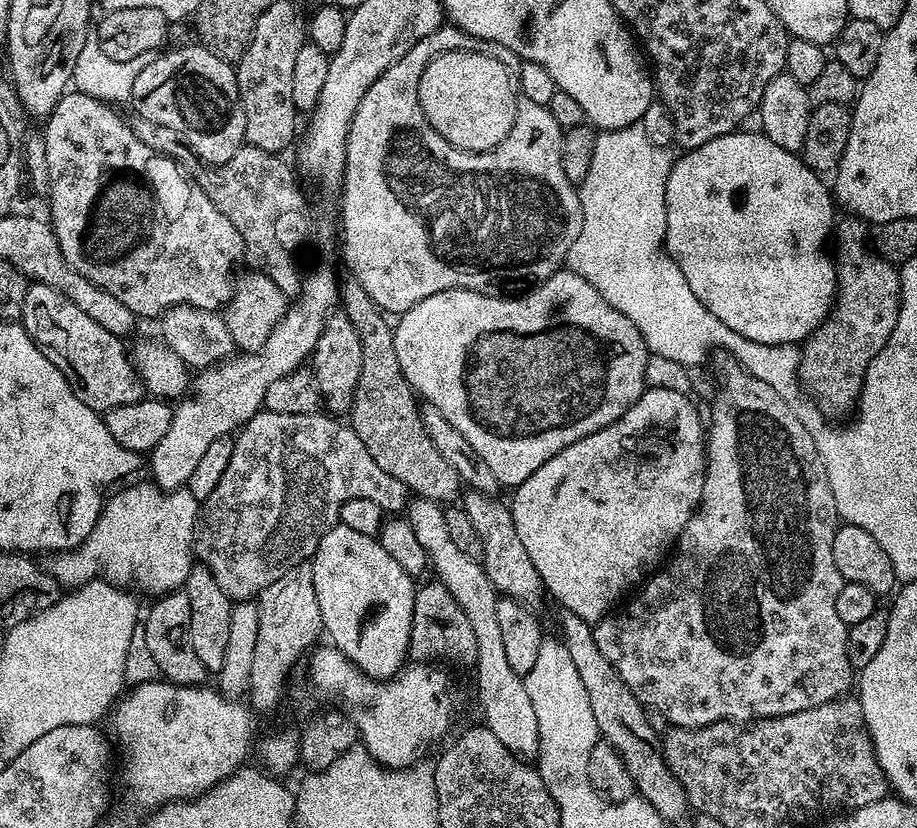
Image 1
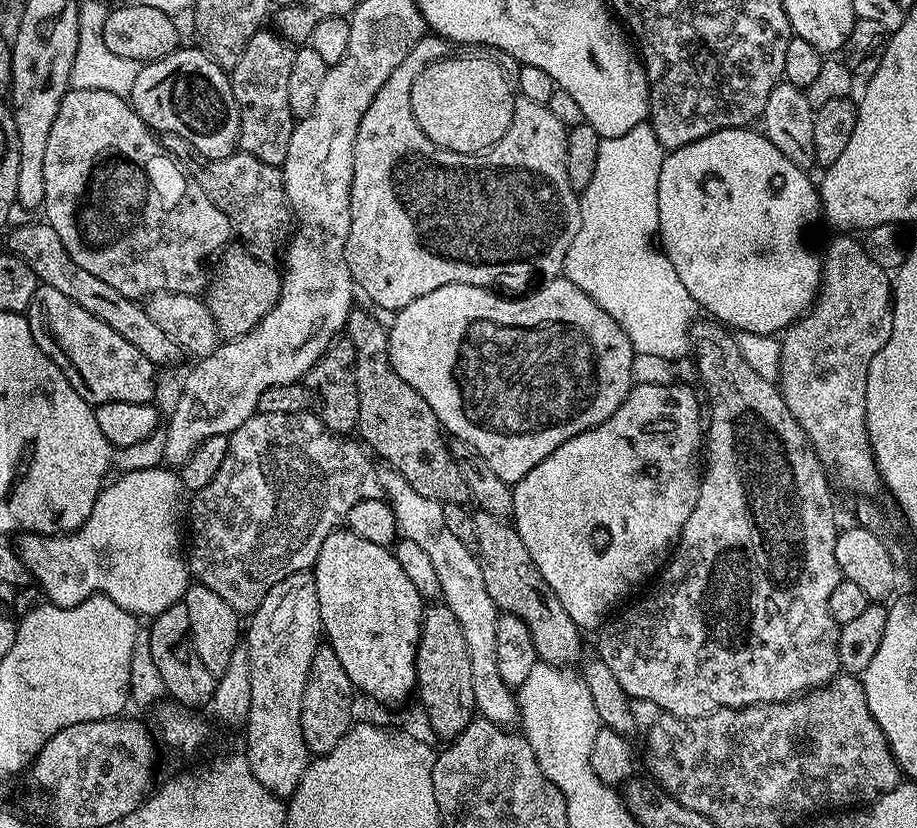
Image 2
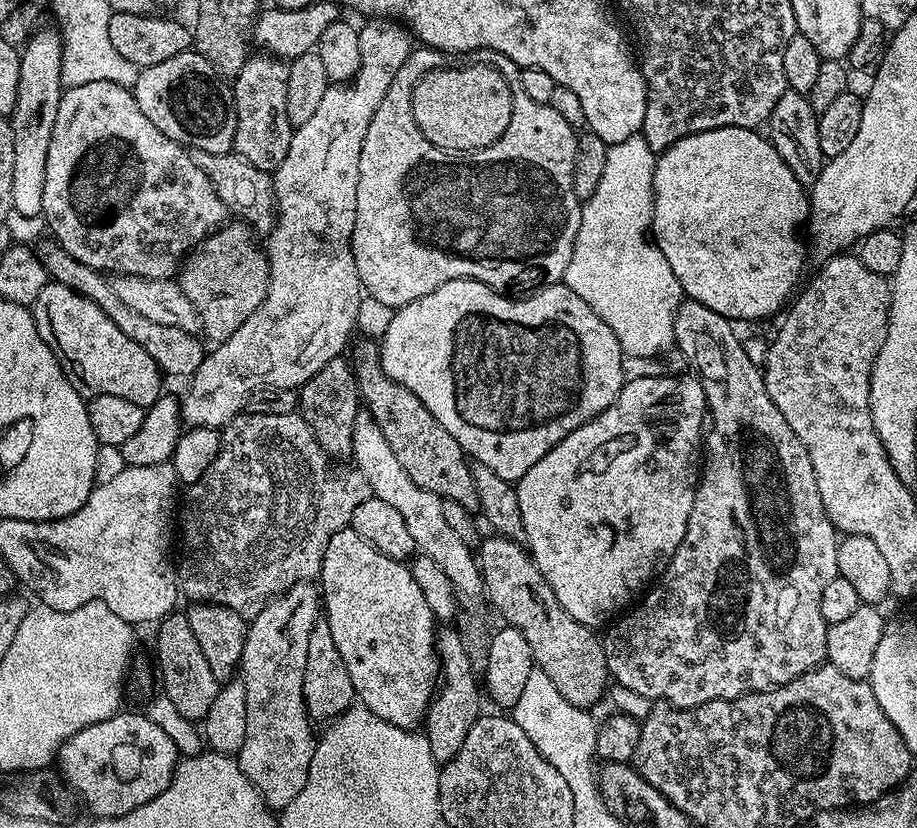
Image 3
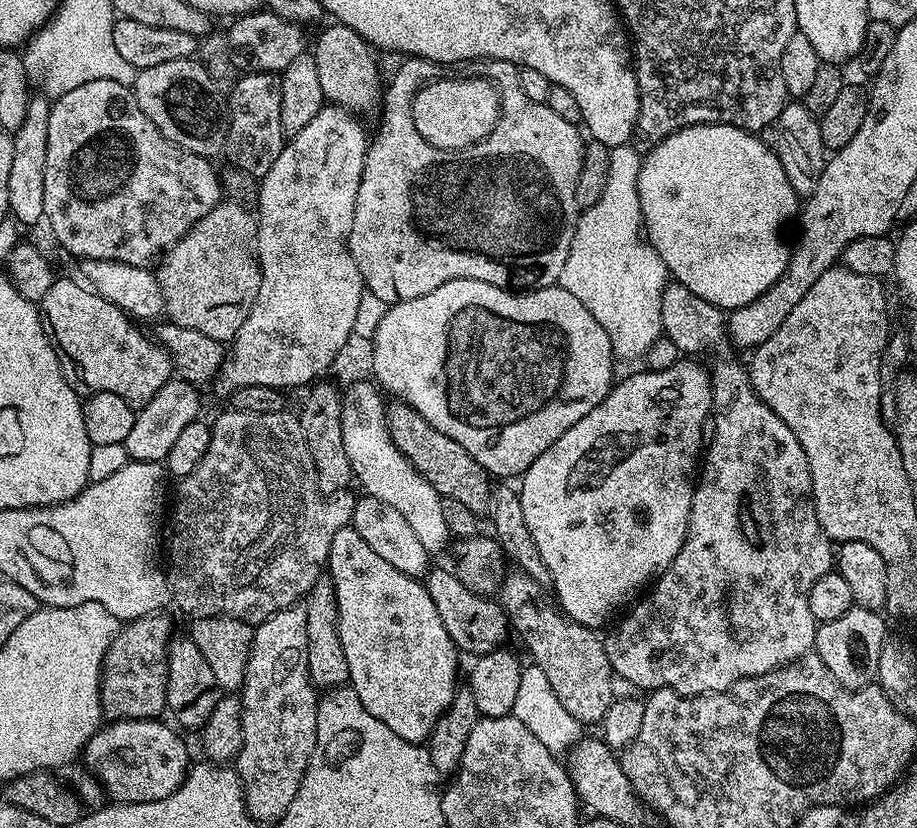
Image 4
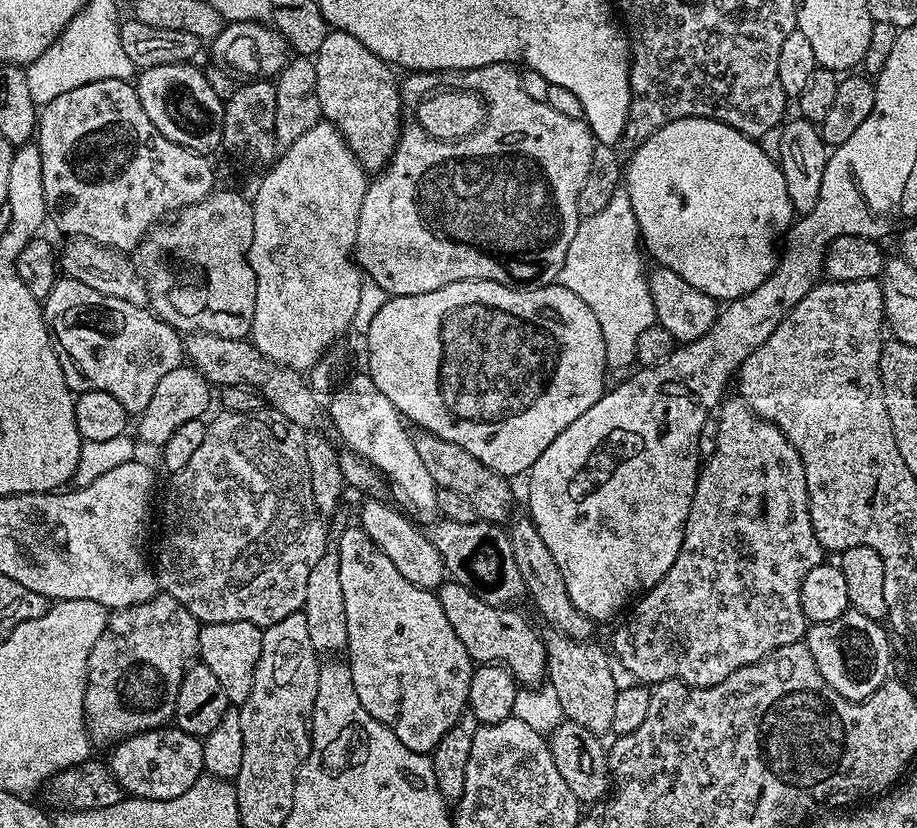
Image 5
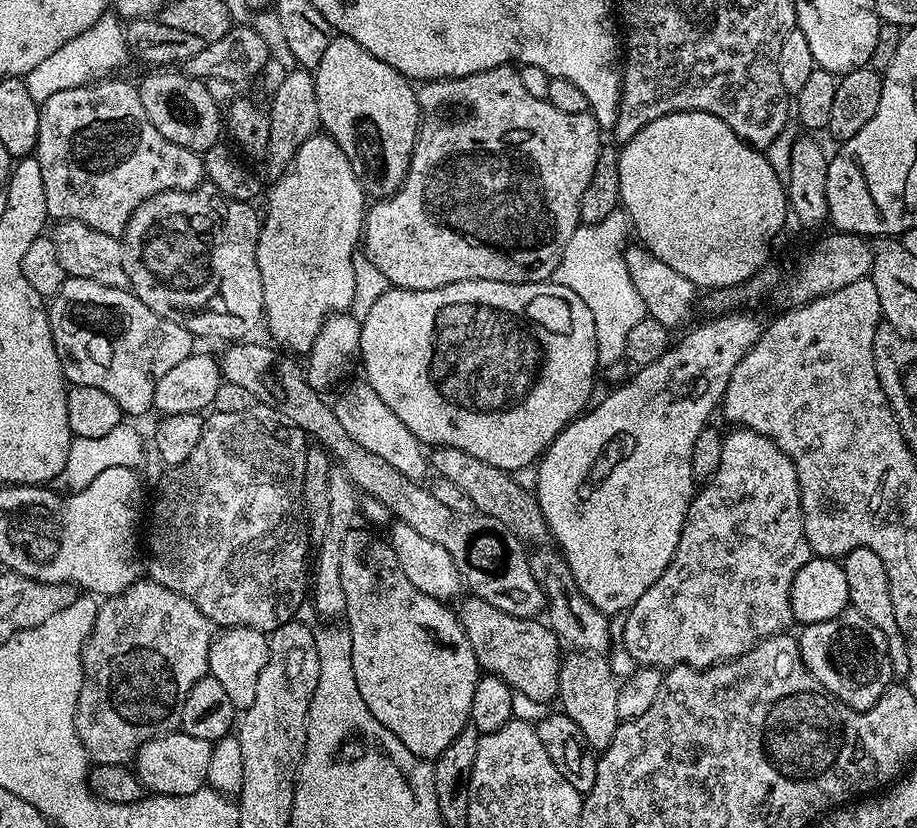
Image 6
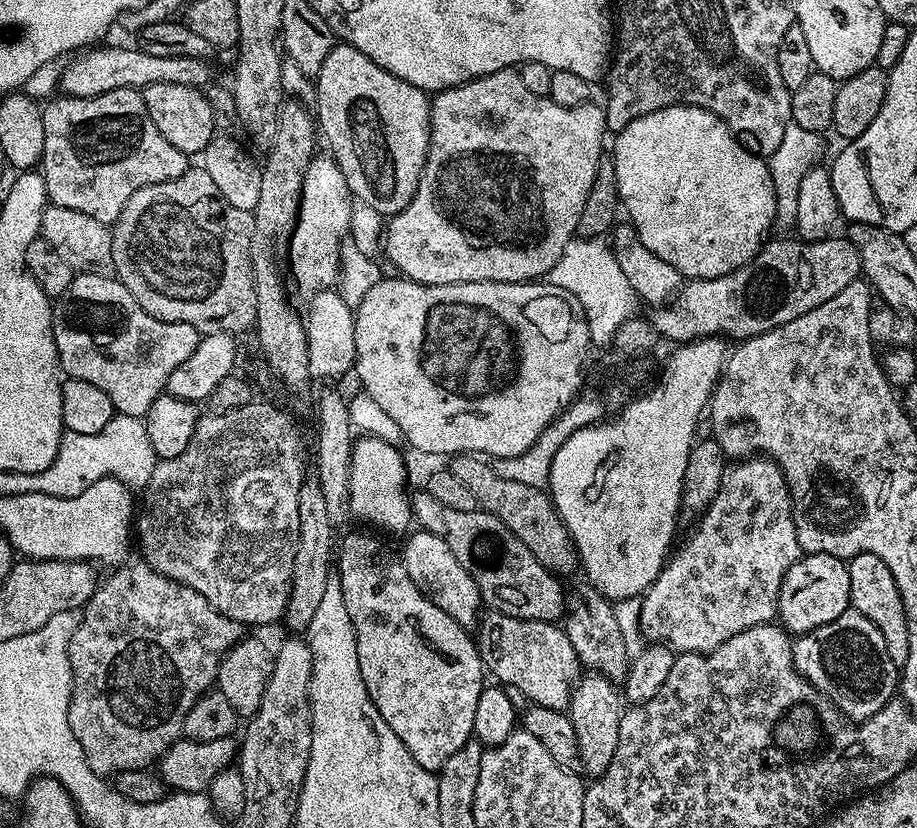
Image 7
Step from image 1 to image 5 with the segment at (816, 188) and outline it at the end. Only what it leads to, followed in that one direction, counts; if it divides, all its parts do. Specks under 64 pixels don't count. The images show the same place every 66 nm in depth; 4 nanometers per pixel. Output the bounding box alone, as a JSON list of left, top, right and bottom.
[622,118,794,302]

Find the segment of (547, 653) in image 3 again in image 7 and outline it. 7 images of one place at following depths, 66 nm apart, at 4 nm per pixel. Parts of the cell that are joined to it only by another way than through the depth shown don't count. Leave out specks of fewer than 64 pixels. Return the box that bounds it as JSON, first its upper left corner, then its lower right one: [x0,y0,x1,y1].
[566,674,622,777]

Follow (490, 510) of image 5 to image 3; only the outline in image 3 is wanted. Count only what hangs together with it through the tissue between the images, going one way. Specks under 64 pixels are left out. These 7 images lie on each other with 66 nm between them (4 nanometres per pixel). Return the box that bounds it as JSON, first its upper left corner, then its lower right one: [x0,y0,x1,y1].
[351,338,479,509]

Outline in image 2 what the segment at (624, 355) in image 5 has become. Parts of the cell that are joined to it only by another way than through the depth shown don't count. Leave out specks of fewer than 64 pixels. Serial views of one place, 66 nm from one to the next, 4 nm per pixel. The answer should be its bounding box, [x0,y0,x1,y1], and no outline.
[562,122,698,362]

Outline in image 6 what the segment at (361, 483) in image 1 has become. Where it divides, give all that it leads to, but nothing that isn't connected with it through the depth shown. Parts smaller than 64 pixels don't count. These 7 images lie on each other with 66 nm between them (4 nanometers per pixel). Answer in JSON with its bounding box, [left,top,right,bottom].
[146,404,310,634]

